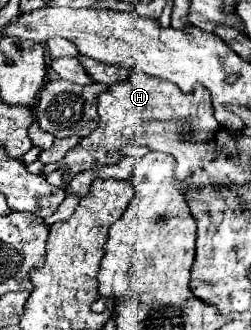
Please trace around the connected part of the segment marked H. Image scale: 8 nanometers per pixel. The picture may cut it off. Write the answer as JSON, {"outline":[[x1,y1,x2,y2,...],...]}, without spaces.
{"outline":[[135,70,125,82,111,84,109,90,99,96,99,116,101,116,99,126,89,136,81,138,81,142,63,158,63,164,71,168,71,170,68,168,64,175,65,181,70,183,73,176,81,172,79,162,83,160,83,154,85,154,85,168,83,170,119,162,119,158,121,158,119,148,127,146,129,138,133,138,133,121,137,121,137,118,142,121,147,121,147,119,157,121,157,115,162,121,171,119,183,121,183,118,187,118,193,128,195,142,211,142,215,126,219,126,219,122,213,116,211,94,207,94,207,88,195,86,195,90,191,94,183,94,175,84,145,76,143,72]]}

